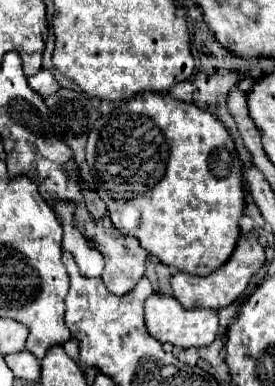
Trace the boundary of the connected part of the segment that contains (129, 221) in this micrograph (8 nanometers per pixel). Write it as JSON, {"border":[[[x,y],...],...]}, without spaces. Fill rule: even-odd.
{"border":[[[140,92],[134,98],[130,98],[128,102],[116,104],[116,108],[112,110],[112,114],[100,118],[94,128],[88,134],[88,144],[86,144],[86,160],[92,172],[92,190],[98,192],[98,196],[106,202],[108,206],[108,216],[112,220],[112,224],[128,236],[134,236],[140,240],[140,246],[150,254],[156,256],[162,264],[178,270],[178,272],[186,272],[186,274],[196,274],[196,276],[206,276],[216,272],[234,252],[236,240],[238,240],[238,220],[242,216],[244,210],[244,190],[242,190],[242,162],[236,154],[234,142],[228,134],[228,130],[224,128],[224,124],[214,118],[208,110],[198,108],[196,104],[188,104],[188,102],[180,102],[170,98],[168,94],[160,94],[160,92]]]}

